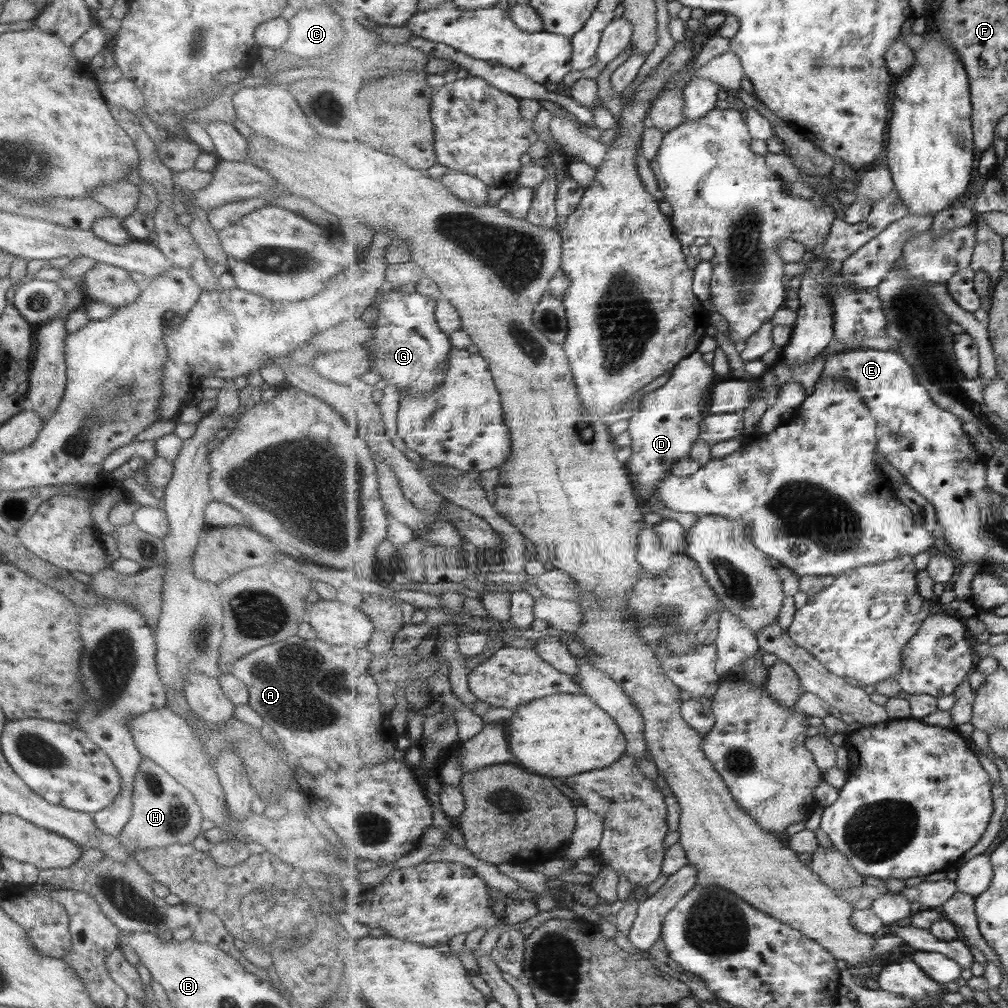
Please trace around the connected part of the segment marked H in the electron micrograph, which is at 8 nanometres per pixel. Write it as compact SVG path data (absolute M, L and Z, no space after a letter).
M141 760L131 788L132 814L128 824L117 834L119 843L127 853L133 854L139 847L149 849L191 843L197 835L202 834L200 824L203 818L191 792L153 761Z

